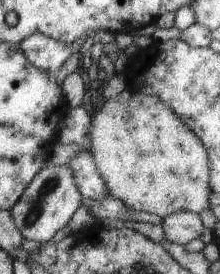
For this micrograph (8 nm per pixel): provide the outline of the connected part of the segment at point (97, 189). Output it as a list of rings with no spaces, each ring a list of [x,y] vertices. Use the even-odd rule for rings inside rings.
[[[81,150],[66,165],[74,172],[74,182],[83,200],[96,200],[108,194],[107,186],[89,150]]]

